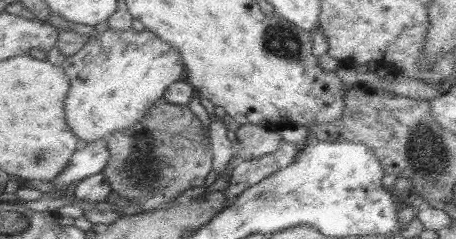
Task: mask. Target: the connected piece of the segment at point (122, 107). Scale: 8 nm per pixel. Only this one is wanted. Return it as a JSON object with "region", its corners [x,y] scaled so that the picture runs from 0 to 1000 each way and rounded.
{"region":[[[248,126],[226,142],[204,142],[186,201],[167,230],[149,238],[138,264],[154,310],[158,372],[145,427],[147,481],[162,556],[193,603],[232,586],[272,536],[287,536],[318,506],[322,477],[357,414],[366,377],[386,343],[408,331],[408,264],[399,213],[340,130]]]}

